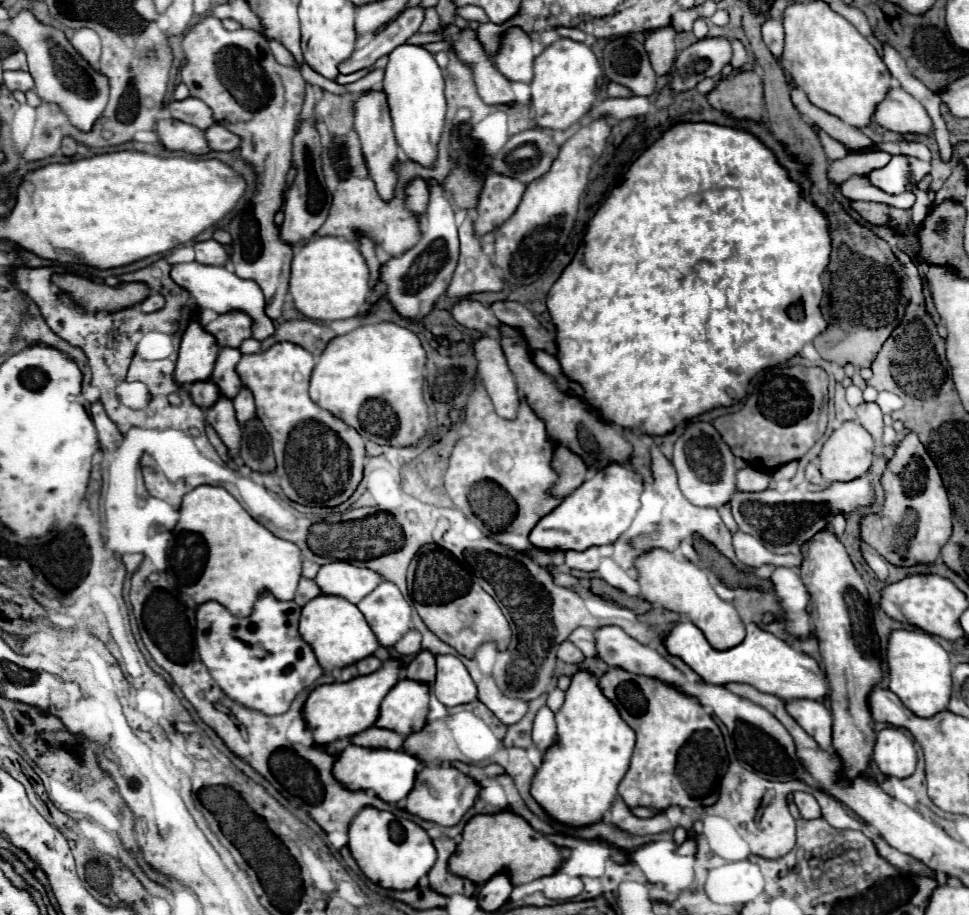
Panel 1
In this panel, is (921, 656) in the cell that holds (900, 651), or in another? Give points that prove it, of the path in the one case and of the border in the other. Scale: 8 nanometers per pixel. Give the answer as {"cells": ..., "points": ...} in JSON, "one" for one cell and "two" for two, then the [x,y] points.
{"cells":"one","points":[[900,649]]}

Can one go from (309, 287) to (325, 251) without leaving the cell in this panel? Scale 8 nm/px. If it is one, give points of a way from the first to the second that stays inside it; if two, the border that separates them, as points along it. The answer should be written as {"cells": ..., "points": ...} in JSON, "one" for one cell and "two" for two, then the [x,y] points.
{"cells":"one","points":[[316,267]]}

